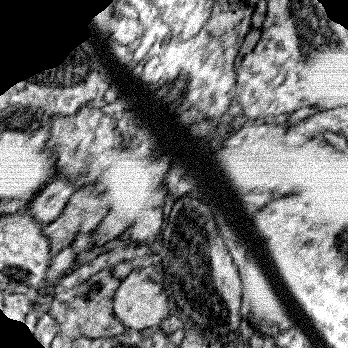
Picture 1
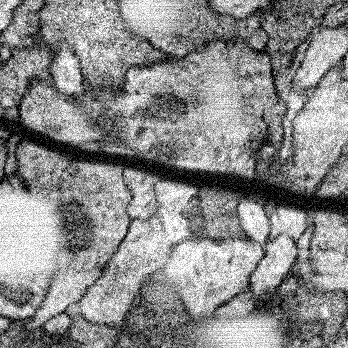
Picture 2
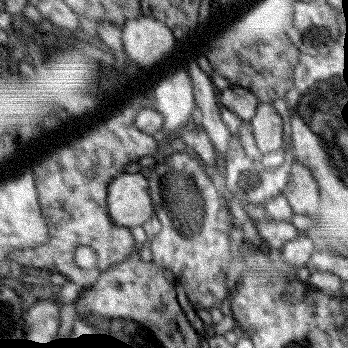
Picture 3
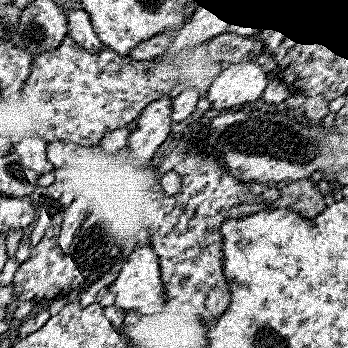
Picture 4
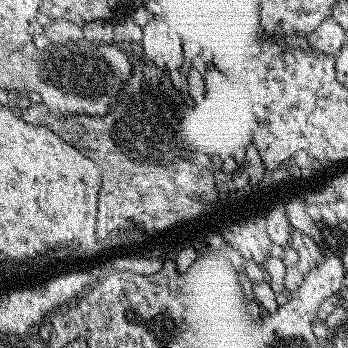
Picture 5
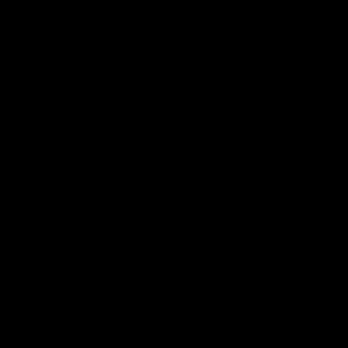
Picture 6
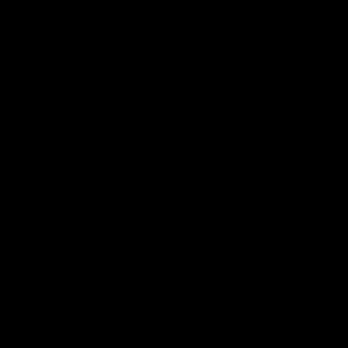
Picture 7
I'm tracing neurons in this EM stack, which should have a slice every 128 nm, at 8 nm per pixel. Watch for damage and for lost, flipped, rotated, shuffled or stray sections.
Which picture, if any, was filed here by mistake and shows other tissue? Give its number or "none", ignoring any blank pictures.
2

